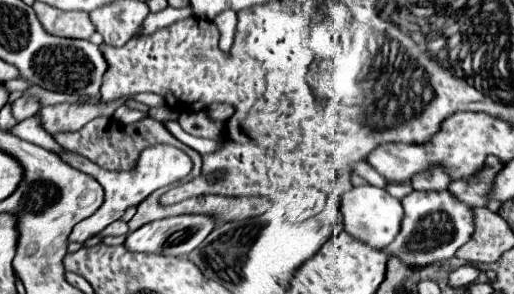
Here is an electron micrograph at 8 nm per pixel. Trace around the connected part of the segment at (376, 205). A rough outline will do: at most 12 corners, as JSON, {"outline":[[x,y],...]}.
{"outline":[[385,189],[341,195],[343,229],[373,249],[399,233],[403,207]]}

